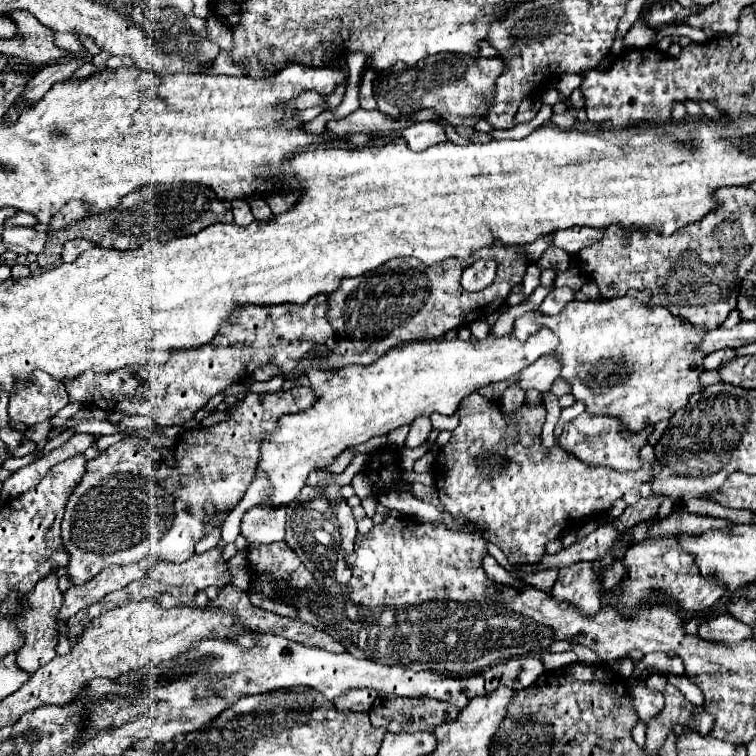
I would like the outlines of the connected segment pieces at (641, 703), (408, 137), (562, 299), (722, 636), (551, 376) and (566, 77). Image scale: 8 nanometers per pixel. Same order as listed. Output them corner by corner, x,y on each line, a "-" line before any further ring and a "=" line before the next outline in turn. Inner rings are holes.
637,685
631,693
631,703
637,709
637,715
643,723
649,723
649,719
653,719
657,715
657,711
661,711
661,707
665,707
663,701
663,693
661,691
653,691
645,685
=
419,121
403,129
401,137
409,143
409,147
413,147
413,151
425,151
437,143
449,141
445,135
445,129
433,121
=
559,287
559,289
553,289
549,293
549,297
541,303
539,311
545,313
545,315
555,315
555,313
561,313
561,309
565,309
565,303
573,301
575,299
575,291
569,289
569,287
=
719,613
715,617
709,617
699,625
699,637
711,639
711,641
723,641
727,645
735,645
751,635
753,631
739,619
731,617
729,613
=
557,351
543,355
525,371
521,371
519,387
521,389
537,389
541,395
551,391
553,381
561,375
561,359
557,359
=
562,74
558,77
555,87
565,97
569,97
576,88
579,88
585,74

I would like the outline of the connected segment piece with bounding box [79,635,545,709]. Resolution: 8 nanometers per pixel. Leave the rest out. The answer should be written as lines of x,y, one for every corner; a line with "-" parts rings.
259,635
259,645
251,651
241,649
237,643
223,641
223,639
207,639
203,641
197,649
171,659
163,661
161,665
155,667
145,667
139,671
131,671
127,675
121,675
117,681
109,679
93,679
85,689
81,699
103,699
109,693
123,695
129,699
143,699
145,697
157,697
167,701
171,707
177,709
187,709
197,705
199,701
195,699
193,691
199,683
215,683
215,687
221,691
221,697
233,705
237,699
247,697
247,695
259,695
259,693
269,693
275,689
291,689
299,685
313,687
315,691
323,693
329,701
335,699
337,695
343,695
351,689
373,689
373,691
383,691
391,693
397,697
433,697
437,701
447,701
455,705
457,709
463,709
473,697
479,695
489,695
493,693
501,681
507,685
513,685
513,691
525,689
531,685
541,673
543,673
543,663
533,657
517,657
509,659
505,663
489,665
481,673
469,675
469,677
445,677
433,671
421,671
415,673
411,669
403,667
387,667
369,659
357,659
351,653
329,653
317,647
305,647
301,643
289,641
285,637
277,635

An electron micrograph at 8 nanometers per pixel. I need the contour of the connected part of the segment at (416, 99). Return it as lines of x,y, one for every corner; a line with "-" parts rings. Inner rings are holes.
449,55
447,59
441,57
429,57
425,61
419,61
415,67
409,67
405,63
397,63
391,69
391,87
383,93
385,81
389,81
387,75
381,75
375,81
375,93
381,99
379,111
399,117
405,113
415,113
419,109
435,109
443,119
451,125
465,125
473,127
481,117
485,117
485,103
493,99
493,87
497,81
497,75
503,71
503,59
473,59
469,55

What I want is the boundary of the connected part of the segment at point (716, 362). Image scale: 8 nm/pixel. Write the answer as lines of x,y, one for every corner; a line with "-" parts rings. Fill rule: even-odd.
724,349
709,354
705,360
705,370
715,370
725,361
732,361
736,358
736,354
733,349

